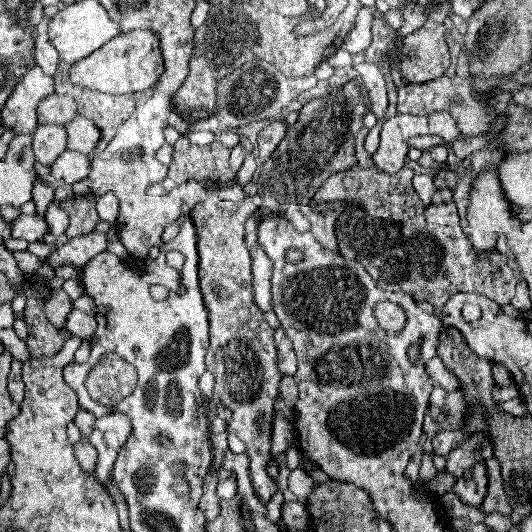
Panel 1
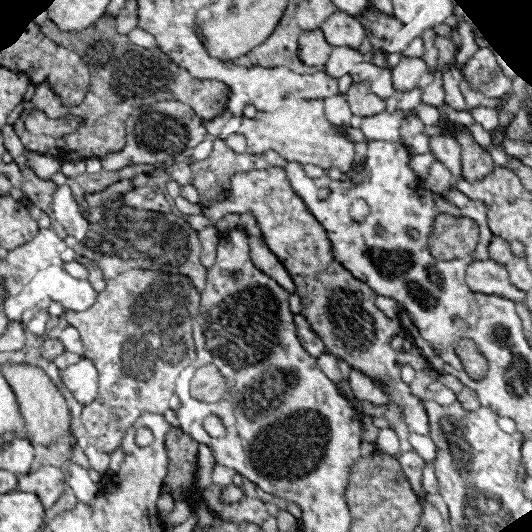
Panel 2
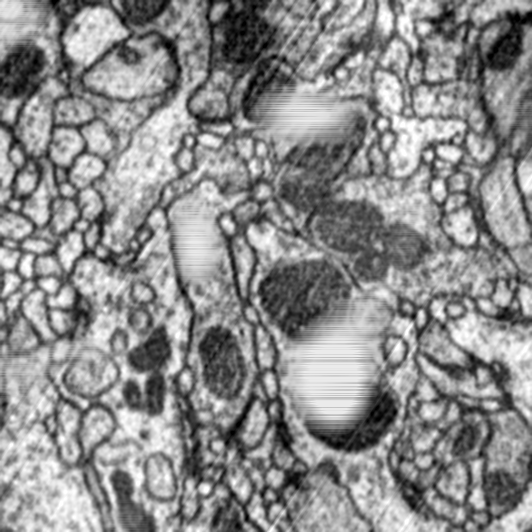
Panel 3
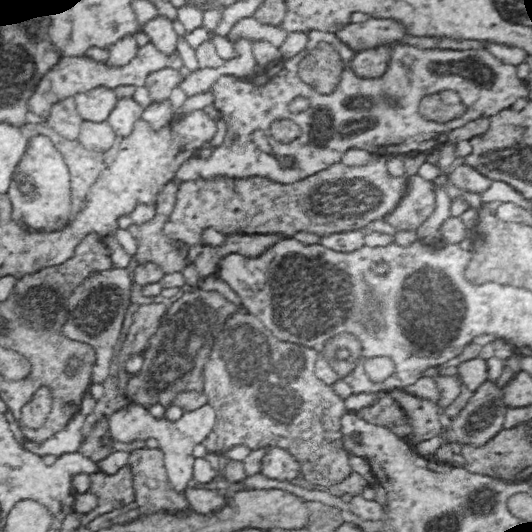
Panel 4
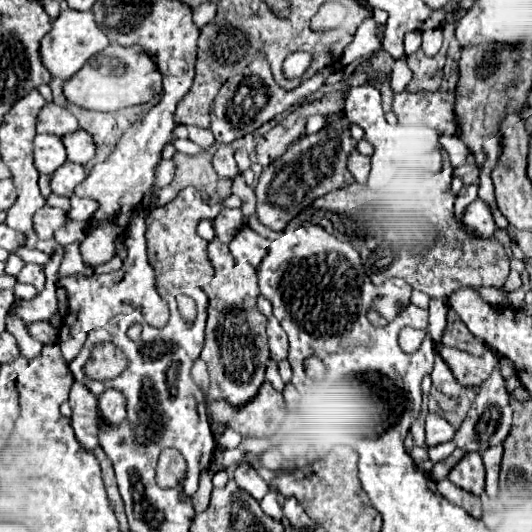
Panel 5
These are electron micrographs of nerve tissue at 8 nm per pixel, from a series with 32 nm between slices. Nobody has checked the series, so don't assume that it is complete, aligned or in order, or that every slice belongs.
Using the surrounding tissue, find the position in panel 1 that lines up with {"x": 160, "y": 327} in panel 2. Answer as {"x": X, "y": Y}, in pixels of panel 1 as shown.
{"x": 385, "y": 244}

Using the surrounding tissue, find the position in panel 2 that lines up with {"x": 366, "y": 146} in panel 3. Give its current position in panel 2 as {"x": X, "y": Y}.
{"x": 96, "y": 257}

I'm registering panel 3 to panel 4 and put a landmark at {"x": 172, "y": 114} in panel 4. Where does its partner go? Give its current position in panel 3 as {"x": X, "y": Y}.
{"x": 95, "y": 216}

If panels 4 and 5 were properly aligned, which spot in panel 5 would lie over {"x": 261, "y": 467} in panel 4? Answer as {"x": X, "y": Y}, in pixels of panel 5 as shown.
{"x": 475, "y": 201}

